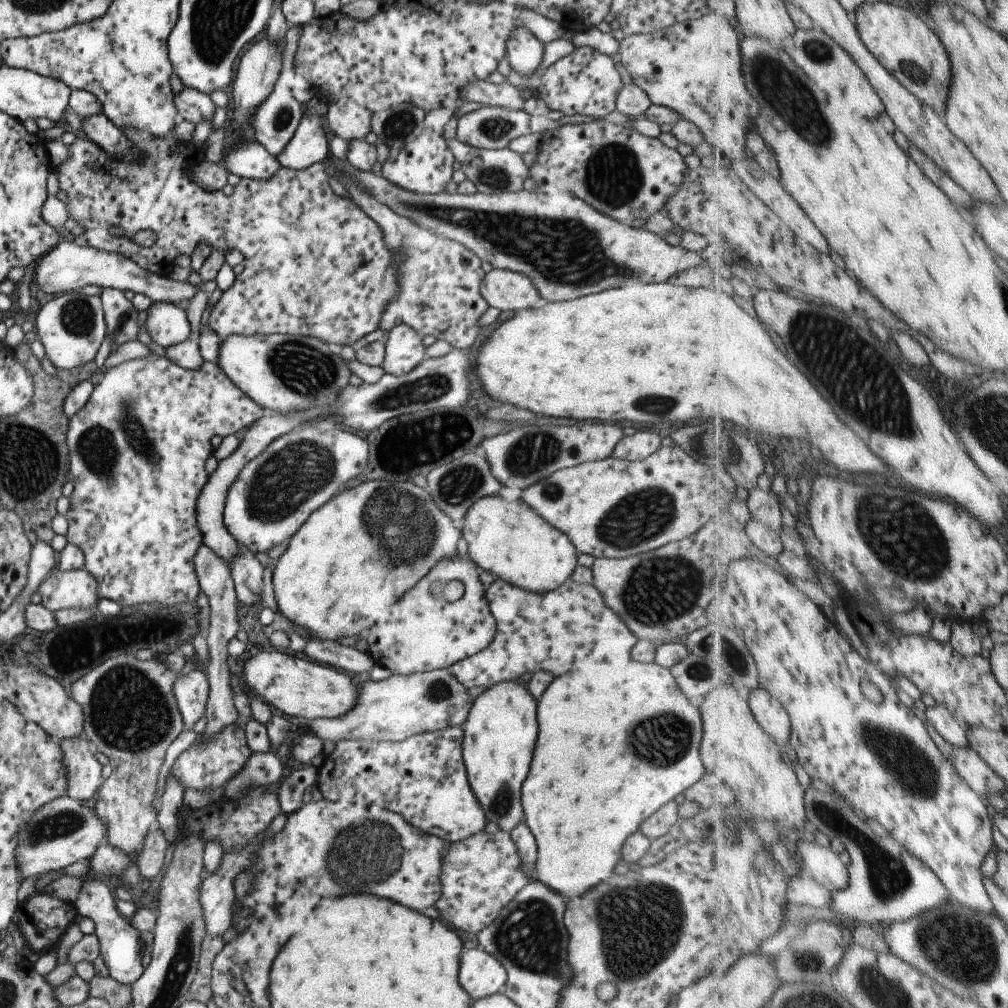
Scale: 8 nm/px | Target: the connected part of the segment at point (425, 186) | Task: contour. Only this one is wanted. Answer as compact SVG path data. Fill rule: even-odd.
M427 126L415 141L410 140L402 148L393 148L389 151L386 160L382 163L381 175L407 191L436 194L445 191L447 184L453 178L456 167L456 160L444 136Z

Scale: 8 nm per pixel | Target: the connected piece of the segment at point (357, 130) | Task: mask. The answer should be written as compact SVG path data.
M335 100L327 112L327 127L335 134L351 141L364 139L371 131L374 110L368 104L354 100Z

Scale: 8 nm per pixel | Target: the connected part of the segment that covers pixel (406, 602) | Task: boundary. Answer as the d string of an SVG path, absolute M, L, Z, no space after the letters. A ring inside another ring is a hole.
M460 555L454 558L443 558L440 562L436 563L430 569L426 578L418 580L418 584L414 584L414 588L410 588L410 592L406 592L394 604L390 620L378 622L378 624L374 624L370 628L368 638L366 638L368 643L368 650L366 652L373 658L373 661L378 665L388 668L393 675L412 675L436 669L448 669L456 661L476 654L490 646L496 634L496 621L491 613L485 593L486 589L480 581L476 567L473 561L464 559ZM453 579L460 580L465 586L465 592L459 600L449 602L443 596L434 598L430 594L430 586L434 582L447 584Z

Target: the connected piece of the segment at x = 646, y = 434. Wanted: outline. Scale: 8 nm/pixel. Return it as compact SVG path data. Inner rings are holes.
M648 430L638 431L632 436L623 435L611 450L610 457L639 461L656 452L662 446L661 444L662 435L654 434Z

